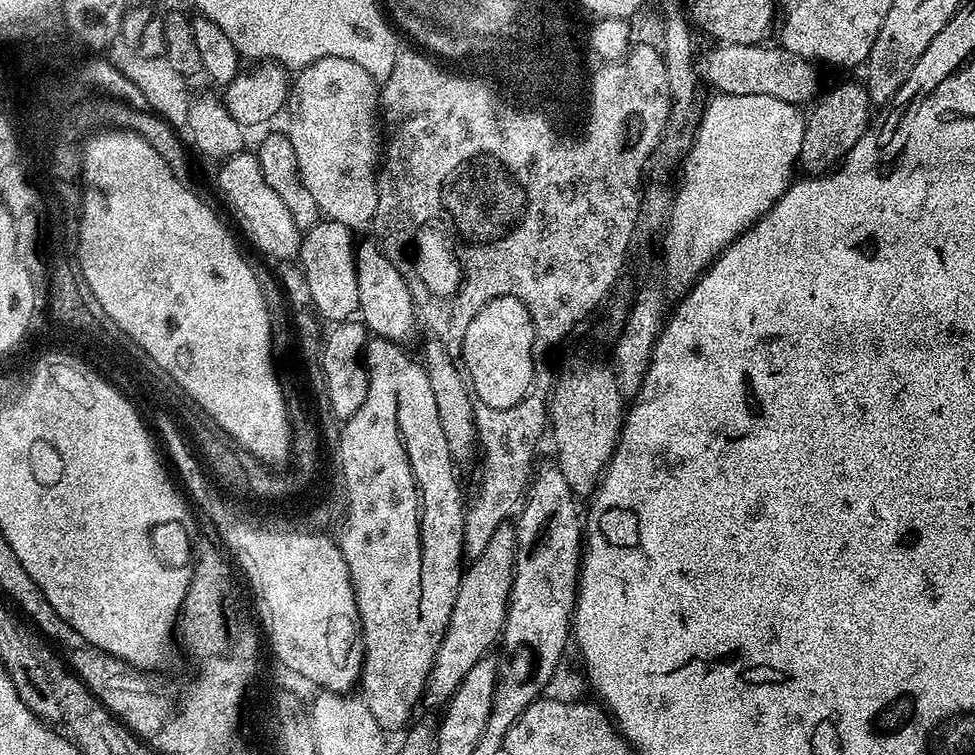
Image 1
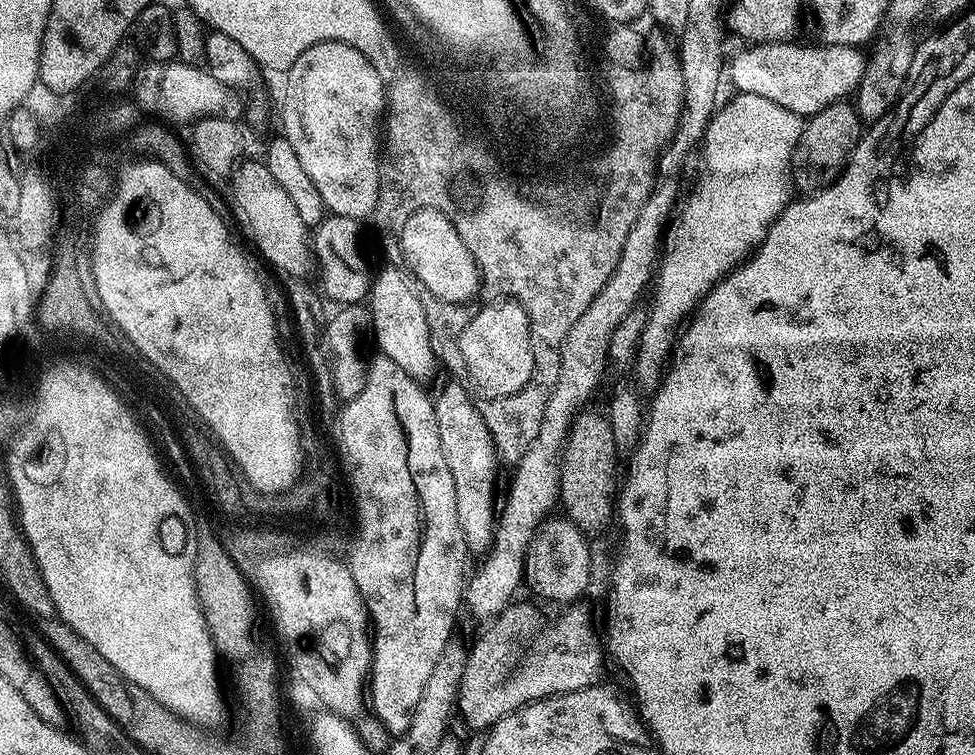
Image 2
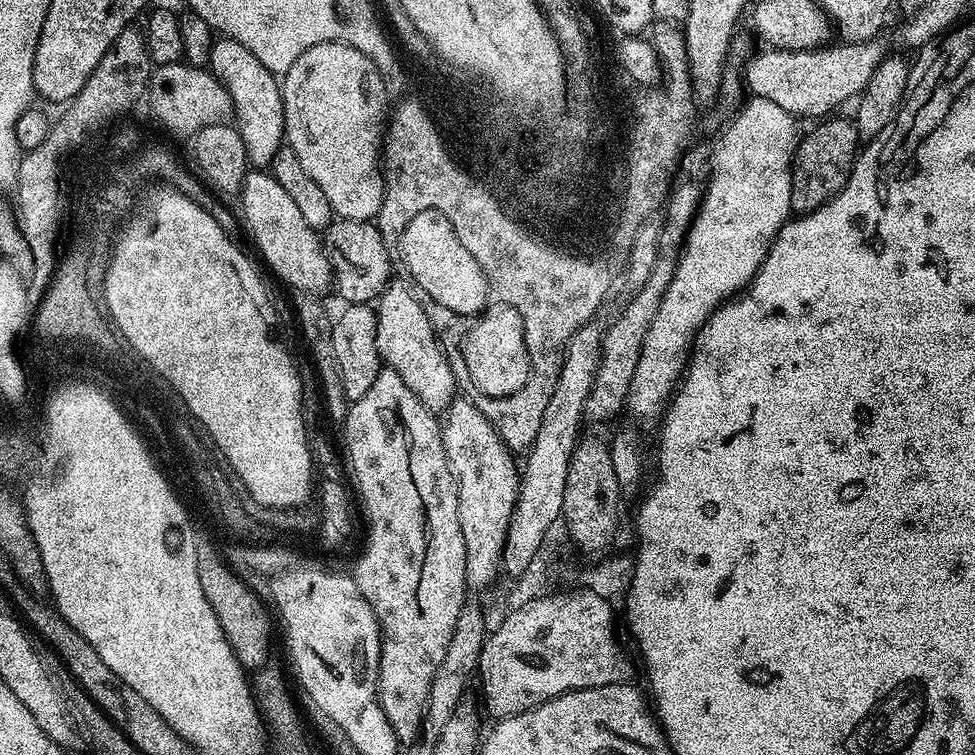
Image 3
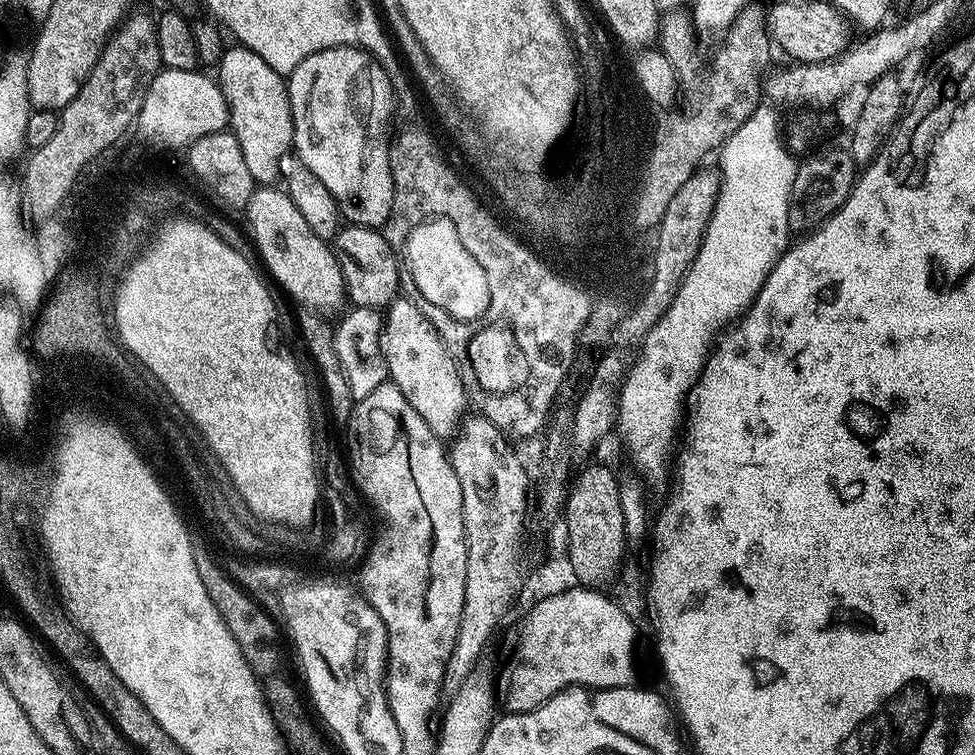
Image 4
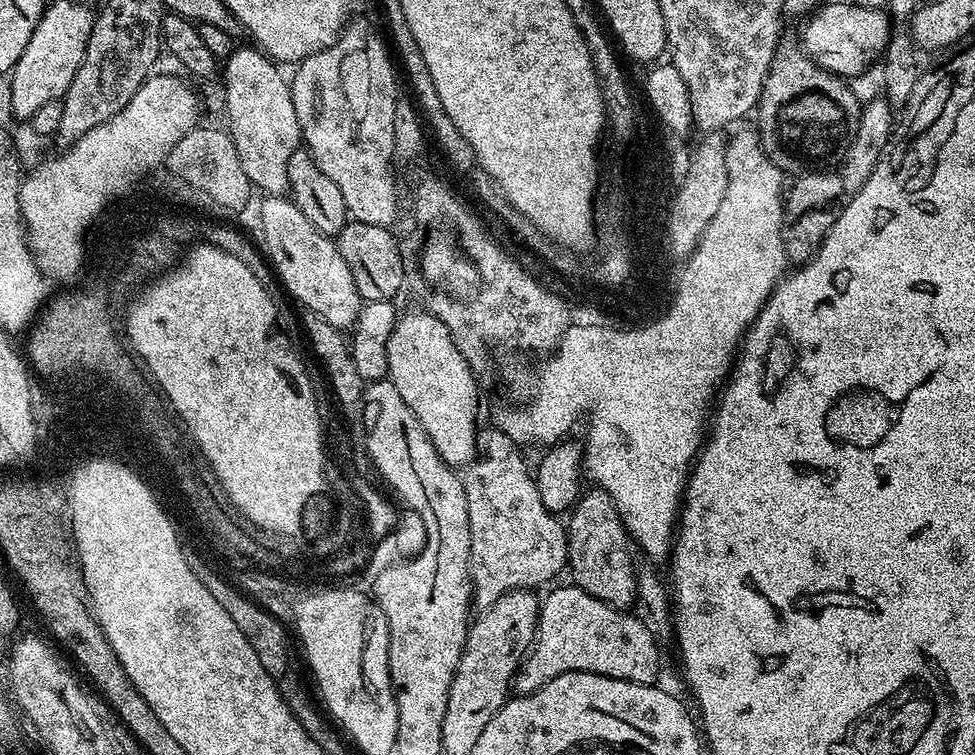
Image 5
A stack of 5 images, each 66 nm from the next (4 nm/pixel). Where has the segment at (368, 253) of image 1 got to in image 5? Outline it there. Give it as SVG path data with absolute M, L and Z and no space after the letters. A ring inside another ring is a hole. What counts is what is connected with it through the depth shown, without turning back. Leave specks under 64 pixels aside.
M425 310L412 312L409 316L401 315L397 319L392 336L388 339L386 353L388 355L387 375L390 377L391 383L395 384L402 402L406 402L406 406L410 406L410 410L418 418L422 430L426 430L434 450L453 470L460 470L460 467L463 469L465 466L471 465L478 456L476 419L480 416L481 385L467 364L466 358L462 356L458 346L451 340L451 335L443 322Z

